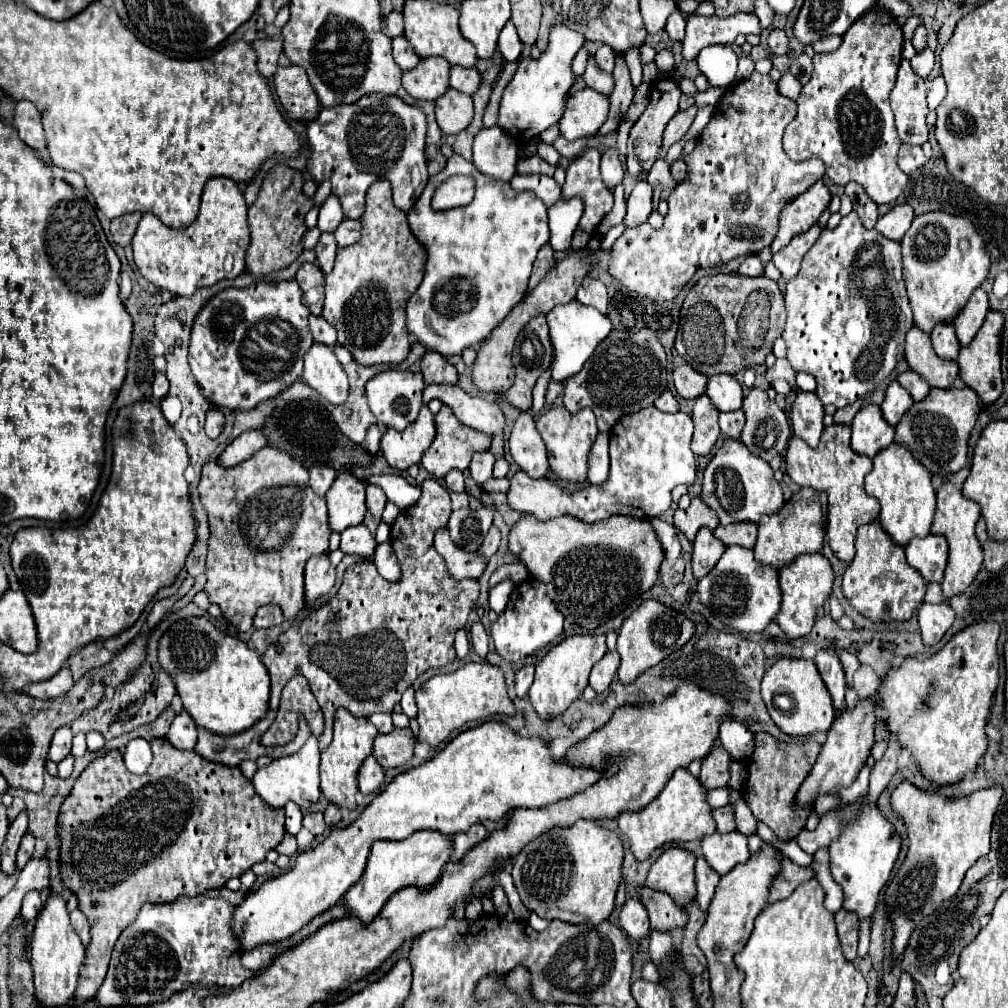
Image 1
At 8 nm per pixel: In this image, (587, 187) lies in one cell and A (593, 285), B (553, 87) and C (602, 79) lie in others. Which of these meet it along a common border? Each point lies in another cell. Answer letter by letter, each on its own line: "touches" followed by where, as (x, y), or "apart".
A: apart
B: apart
C: apart

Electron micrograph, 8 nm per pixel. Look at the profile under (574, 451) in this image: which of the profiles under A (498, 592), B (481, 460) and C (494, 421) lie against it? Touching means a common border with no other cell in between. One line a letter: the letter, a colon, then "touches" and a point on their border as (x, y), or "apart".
A: apart
B: apart
C: apart

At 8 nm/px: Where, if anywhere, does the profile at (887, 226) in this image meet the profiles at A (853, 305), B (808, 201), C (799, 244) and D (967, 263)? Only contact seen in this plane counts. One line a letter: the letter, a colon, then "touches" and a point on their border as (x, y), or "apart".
A: touches (885, 236)
B: apart
C: apart
D: touches (907, 229)

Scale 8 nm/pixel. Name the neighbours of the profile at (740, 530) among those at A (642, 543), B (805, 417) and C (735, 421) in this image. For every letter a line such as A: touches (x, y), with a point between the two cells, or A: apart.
A: apart
B: apart
C: apart

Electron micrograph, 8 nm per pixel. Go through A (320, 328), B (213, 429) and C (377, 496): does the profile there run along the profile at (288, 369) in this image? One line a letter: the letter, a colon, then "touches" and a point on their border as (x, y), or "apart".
A: touches (309, 329)
B: touches (219, 408)
C: apart

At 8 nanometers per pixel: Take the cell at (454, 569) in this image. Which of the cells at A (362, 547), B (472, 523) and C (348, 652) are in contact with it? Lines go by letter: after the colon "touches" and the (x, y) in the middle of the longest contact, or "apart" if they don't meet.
A: apart
B: touches (456, 544)
C: touches (444, 562)

